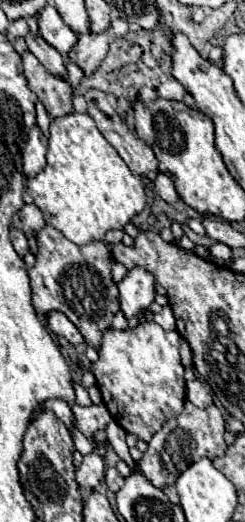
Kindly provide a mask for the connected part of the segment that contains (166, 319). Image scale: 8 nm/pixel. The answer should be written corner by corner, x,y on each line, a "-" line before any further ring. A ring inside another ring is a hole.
165,306
165,308
161,310
161,314
151,314
151,312
147,312
145,318
141,318
141,320
153,320
153,322
157,322
161,328
165,328
165,330
175,330
175,318
173,318
173,312
171,312
169,306

